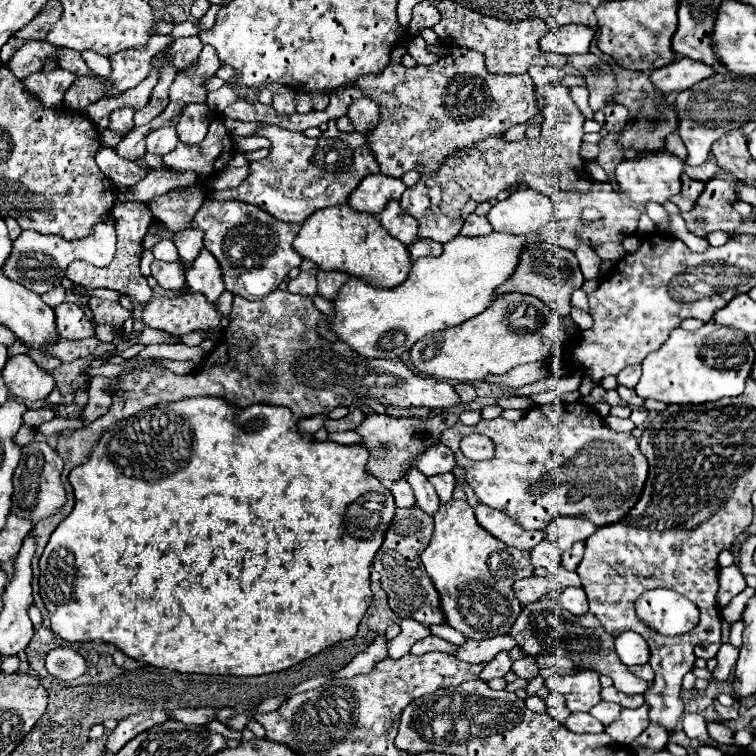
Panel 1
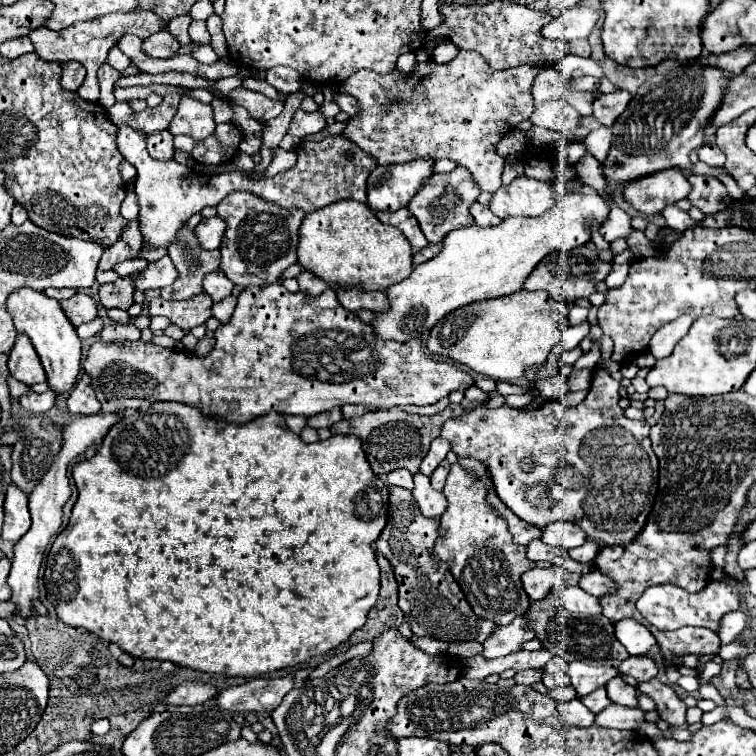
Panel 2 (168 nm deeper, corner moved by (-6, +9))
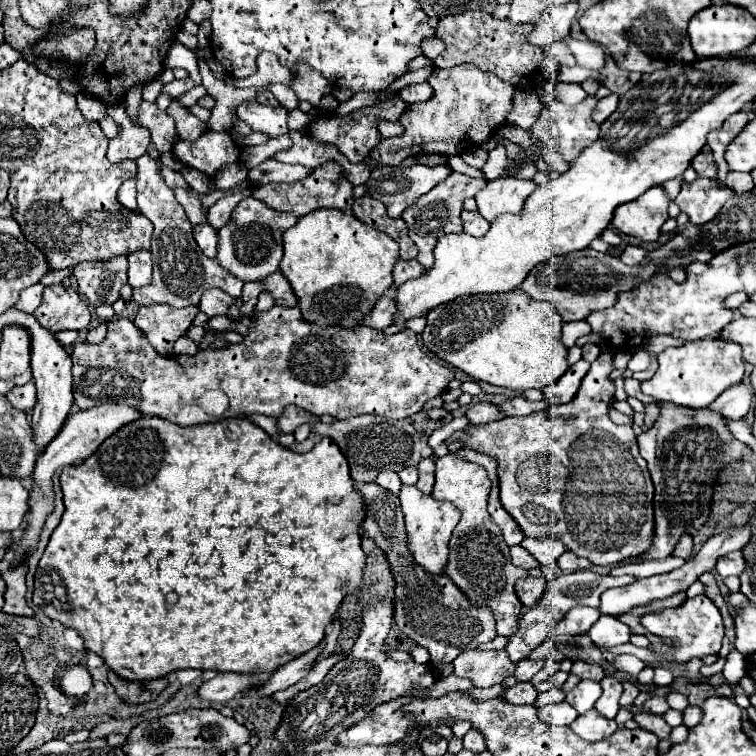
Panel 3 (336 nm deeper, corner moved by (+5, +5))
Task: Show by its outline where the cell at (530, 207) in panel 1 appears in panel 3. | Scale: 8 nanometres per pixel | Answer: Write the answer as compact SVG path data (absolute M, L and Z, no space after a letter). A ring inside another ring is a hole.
M500 177L490 183L476 195L478 213L486 221L494 221L502 213L518 215L524 207L528 195L536 189L534 181L518 179L518 177Z

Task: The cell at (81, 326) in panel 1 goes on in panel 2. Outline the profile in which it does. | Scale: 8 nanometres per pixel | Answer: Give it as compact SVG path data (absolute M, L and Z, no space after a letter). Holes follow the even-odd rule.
M75 293L71 299L61 301L61 307L73 327L79 327L81 323L87 323L97 317L97 305L85 293Z

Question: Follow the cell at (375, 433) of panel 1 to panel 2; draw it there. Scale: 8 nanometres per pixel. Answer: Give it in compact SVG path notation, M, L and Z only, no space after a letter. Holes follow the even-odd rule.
M449 403L441 413L437 415L411 415L401 409L385 409L385 411L371 411L355 419L341 419L331 429L333 433L345 433L345 435L357 435L363 441L363 451L371 463L371 469L377 475L387 475L395 469L409 469L411 473L419 471L419 465L423 457L429 451L429 445L435 437L439 437L441 425L451 419L459 417L463 413L461 405Z

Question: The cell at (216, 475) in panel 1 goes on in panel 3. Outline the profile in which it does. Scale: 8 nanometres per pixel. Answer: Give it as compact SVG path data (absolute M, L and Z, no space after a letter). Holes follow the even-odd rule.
M144 417L116 431L82 465L64 467L60 485L66 511L40 559L32 601L50 619L58 619L64 627L78 631L84 647L102 657L108 669L126 681L152 681L180 669L272 675L284 663L314 649L324 639L326 625L332 623L342 599L348 593L358 593L362 587L366 557L360 547L360 525L364 519L364 501L354 489L346 457L328 437L320 439L308 453L294 453L242 417L192 427Z

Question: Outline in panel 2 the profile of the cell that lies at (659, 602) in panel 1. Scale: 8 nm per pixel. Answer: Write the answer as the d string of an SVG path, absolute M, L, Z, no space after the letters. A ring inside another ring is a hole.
M725 573L723 581L713 581L709 583L703 591L691 595L689 591L683 591L681 587L675 585L655 585L649 587L647 591L643 591L643 595L637 601L637 609L639 613L657 629L679 629L685 625L695 625L695 627L707 627L717 631L719 629L719 619L729 613L739 609L739 601L741 601L741 583L737 579L733 579L731 575Z

